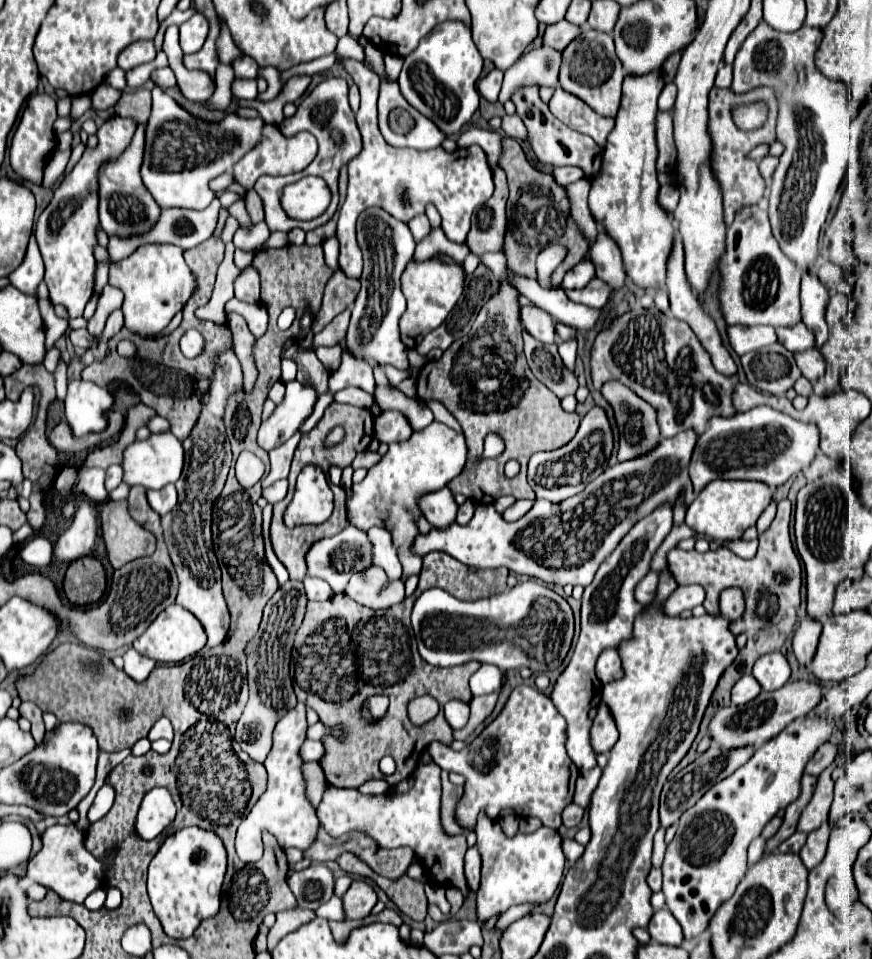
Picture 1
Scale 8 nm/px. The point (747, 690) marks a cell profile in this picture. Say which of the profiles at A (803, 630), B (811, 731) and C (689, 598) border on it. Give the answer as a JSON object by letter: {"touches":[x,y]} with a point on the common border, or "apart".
{"A":"apart","B":"apart","C":"apart"}

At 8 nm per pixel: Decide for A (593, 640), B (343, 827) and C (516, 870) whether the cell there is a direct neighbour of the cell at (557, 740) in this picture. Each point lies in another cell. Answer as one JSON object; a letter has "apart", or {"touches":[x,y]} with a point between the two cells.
{"A":{"touches":[566,728]},"B":{"touches":[436,764]},"C":{"touches":[490,817]}}

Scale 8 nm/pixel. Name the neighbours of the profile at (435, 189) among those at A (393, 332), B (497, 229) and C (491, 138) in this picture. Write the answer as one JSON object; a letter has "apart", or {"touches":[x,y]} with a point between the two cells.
{"A":{"touches":[356,231]},"B":{"touches":[480,204]},"C":{"touches":[481,149]}}

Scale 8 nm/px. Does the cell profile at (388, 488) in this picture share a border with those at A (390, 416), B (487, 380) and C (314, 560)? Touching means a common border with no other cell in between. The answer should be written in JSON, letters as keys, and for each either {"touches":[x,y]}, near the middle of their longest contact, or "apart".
{"A":{"touches":[403,440]},"B":{"touches":[466,459]},"C":{"touches":[357,526]}}

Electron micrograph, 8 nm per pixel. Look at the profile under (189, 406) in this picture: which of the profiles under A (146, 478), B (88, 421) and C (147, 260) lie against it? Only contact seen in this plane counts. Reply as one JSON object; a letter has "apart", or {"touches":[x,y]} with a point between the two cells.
{"A":{"touches":[175,436]},"B":{"touches":[93,381]},"C":{"touches":[137,333]}}

